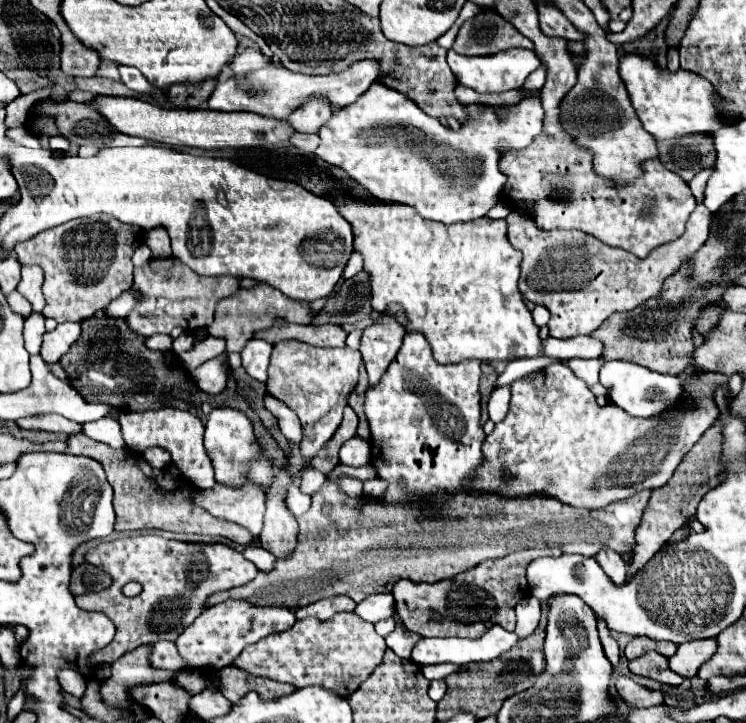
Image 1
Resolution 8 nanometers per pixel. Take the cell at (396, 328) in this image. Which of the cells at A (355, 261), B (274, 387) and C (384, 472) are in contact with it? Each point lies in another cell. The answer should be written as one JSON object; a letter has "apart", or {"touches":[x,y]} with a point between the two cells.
{"A":"apart","B":{"touches":[361,355]},"C":{"touches":[391,360]}}

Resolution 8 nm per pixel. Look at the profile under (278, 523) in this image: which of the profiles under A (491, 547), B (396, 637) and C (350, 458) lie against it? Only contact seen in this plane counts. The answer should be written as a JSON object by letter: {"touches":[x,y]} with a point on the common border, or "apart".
{"A":{"touches":[297,541]},"B":"apart","C":"apart"}

